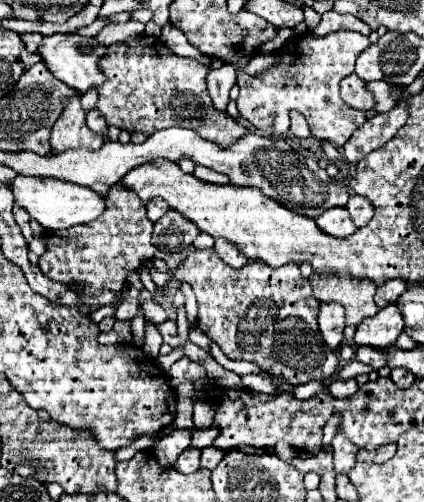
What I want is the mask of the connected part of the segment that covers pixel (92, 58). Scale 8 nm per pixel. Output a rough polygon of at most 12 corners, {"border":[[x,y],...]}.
{"border":[[54,34],[38,54],[70,88],[102,86],[108,46],[96,36]]}

